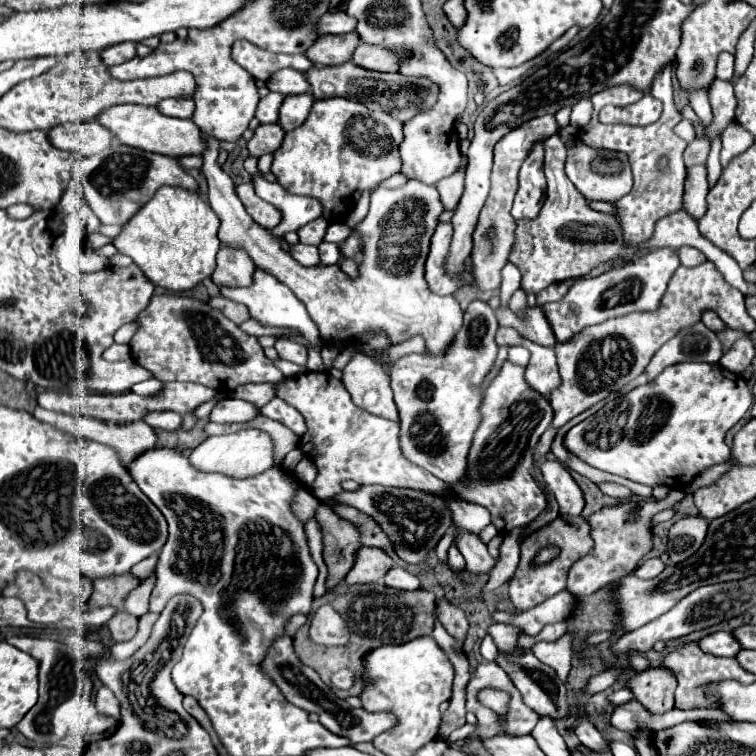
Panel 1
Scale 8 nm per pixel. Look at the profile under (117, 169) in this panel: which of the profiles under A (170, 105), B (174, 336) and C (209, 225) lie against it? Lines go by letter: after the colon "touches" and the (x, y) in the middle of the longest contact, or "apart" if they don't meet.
A: apart
B: apart
C: touches (155, 193)

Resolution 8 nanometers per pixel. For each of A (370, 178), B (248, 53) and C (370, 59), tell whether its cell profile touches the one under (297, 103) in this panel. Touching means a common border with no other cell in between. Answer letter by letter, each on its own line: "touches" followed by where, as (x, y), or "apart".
A: touches (304, 121)
B: apart
C: apart

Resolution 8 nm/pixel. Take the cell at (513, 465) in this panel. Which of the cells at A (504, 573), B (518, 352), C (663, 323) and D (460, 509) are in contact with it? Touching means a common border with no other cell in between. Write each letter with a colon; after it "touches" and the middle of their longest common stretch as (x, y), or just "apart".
A: touches (512, 530)
B: touches (516, 363)
C: touches (552, 412)
D: touches (475, 504)

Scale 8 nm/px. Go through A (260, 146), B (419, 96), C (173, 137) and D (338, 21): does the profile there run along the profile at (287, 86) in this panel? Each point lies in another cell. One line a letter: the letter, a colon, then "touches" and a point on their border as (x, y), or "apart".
A: apart
B: touches (307, 82)
C: apart
D: apart

